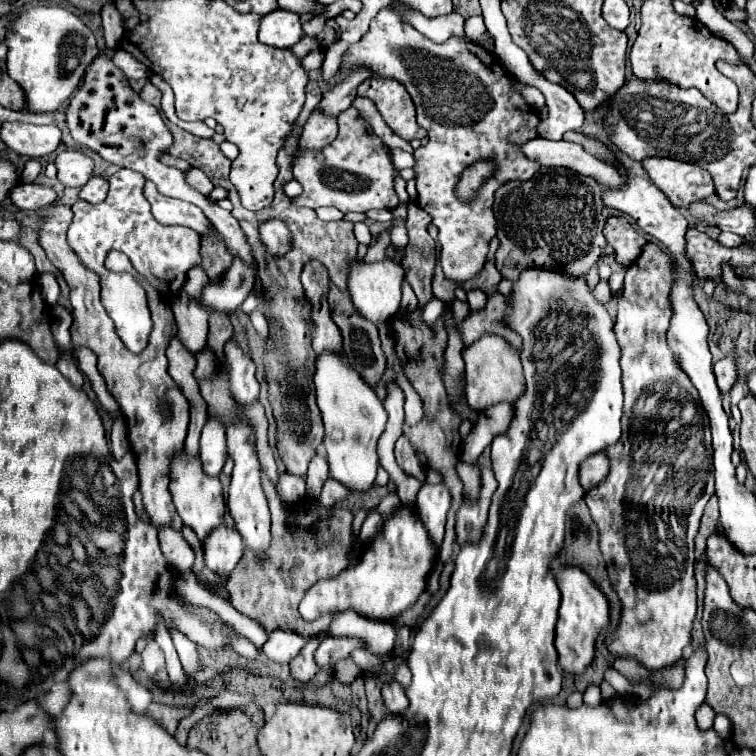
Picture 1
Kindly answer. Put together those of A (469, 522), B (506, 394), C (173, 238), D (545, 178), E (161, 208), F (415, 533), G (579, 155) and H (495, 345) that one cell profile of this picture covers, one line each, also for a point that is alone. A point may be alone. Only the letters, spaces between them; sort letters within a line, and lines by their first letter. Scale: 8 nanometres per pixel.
A
B H
C
D
E
F
G

